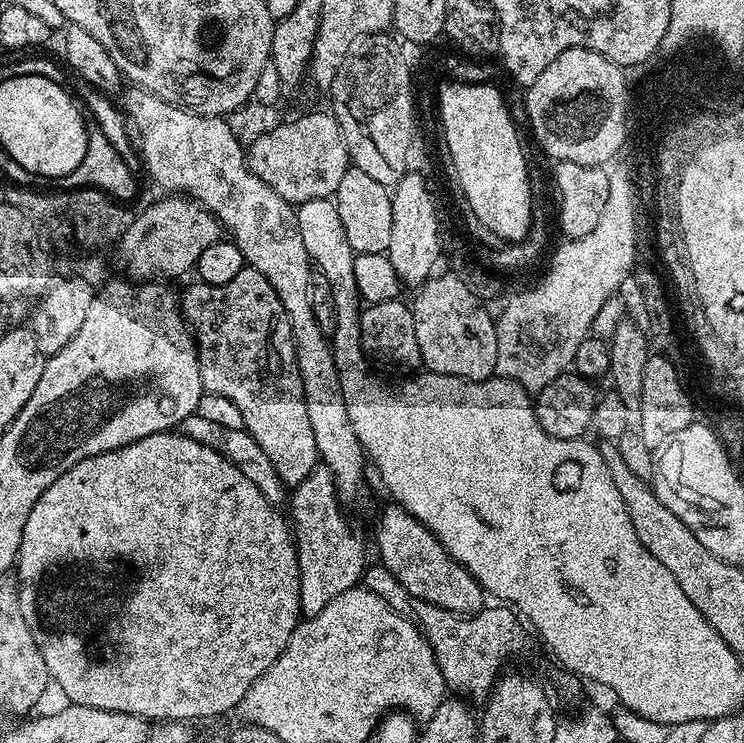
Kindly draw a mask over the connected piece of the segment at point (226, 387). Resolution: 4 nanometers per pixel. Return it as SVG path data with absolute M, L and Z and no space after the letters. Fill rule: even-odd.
M247 266L242 270L238 270L238 275L231 282L226 282L222 286L214 286L203 282L195 283L185 290L184 296L182 292L179 301L180 311L184 313L184 323L194 333L196 354L200 358L200 377L202 378L204 391L210 394L222 394L222 398L230 398L230 402L234 402L234 406L238 406L238 411L242 413L242 422L245 430L252 435L254 442L258 442L258 446L262 446L263 452L266 453L266 458L270 458L270 462L274 464L274 470L278 472L278 478L286 486L300 484L318 467L318 457L314 446L314 430L310 426L310 417L306 415L306 398L302 390L302 378L298 374L296 347L292 341L290 318L286 314L278 294L274 294L274 286L270 286L270 282L266 282L266 278L262 274L258 274L258 270Z

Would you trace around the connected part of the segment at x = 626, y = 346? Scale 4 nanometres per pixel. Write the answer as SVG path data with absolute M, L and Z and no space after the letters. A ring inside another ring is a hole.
M621 322L616 331L611 333L610 347L612 350L612 366L610 369L611 387L626 402L626 410L630 410L630 426L626 426L626 434L618 442L622 462L638 474L638 478L651 481L652 457L654 455L653 445L642 438L642 410L640 409L640 395L642 394L642 374L646 370L646 362L650 355L650 340L645 329L636 324Z

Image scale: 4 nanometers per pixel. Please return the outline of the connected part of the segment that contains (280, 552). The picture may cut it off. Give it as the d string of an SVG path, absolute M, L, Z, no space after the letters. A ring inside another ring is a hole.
M169 430L167 432L159 432L158 434L150 434L146 438L142 438L133 444L127 444L124 448L118 450L110 450L98 454L94 458L86 458L82 462L78 462L78 466L74 466L70 470L66 470L66 474L62 474L62 478L58 478L58 482L54 482L54 486L50 486L50 490L46 490L46 494L42 494L42 498L38 498L38 502L34 502L34 510L30 510L30 518L26 518L26 526L22 530L22 542L20 543L19 560L14 568L18 573L26 568L28 575L35 574L38 566L47 566L53 568L59 561L75 560L76 557L99 557L102 561L106 561L110 556L125 556L131 560L134 573L136 572L136 585L132 588L132 597L125 602L126 612L119 613L120 627L117 628L118 634L118 658L105 664L102 659L98 659L93 663L87 660L85 655L88 646L72 639L72 636L59 638L57 647L59 649L70 649L70 688L68 690L68 700L73 704L81 704L82 706L90 706L98 710L110 710L111 712L125 712L131 716L142 716L148 722L167 722L170 720L179 720L181 722L193 722L192 720L204 720L207 716L220 716L223 712L235 709L246 694L246 690L250 690L250 686L254 686L254 682L258 682L258 678L262 678L262 674L266 674L266 670L270 670L270 666L274 666L274 662L282 654L282 650L286 646L286 642L290 642L290 638L294 634L297 624L300 623L302 617L300 615L300 571L298 570L298 558L296 557L296 542L293 533L290 531L290 524L287 519L284 520L279 516L277 509L270 502L266 502L266 498L262 498L262 490L258 490L258 486L254 486L254 482L250 482L250 478L246 478L246 474L242 474L242 470L230 463L226 458L222 458L222 454L218 454L214 450L210 450L210 446L198 446L198 442L194 442L190 438L181 436L179 431Z

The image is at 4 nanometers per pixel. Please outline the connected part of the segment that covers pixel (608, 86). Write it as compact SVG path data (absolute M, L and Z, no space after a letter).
M585 48L562 50L562 54L558 54L558 58L554 58L554 62L550 62L550 66L546 66L546 70L542 70L542 74L538 74L538 78L533 84L527 85L526 92L528 92L528 97L524 100L525 106L528 107L528 120L532 123L532 132L536 135L537 142L544 147L545 154L553 156L553 161L556 162L565 160L566 162L574 162L575 164L607 165L611 161L612 152L615 152L617 144L620 144L621 136L624 133L624 112L630 108L628 84L624 81L624 76L626 76L625 69L621 68L619 64L610 62L610 58L606 58L594 50L586 50Z

